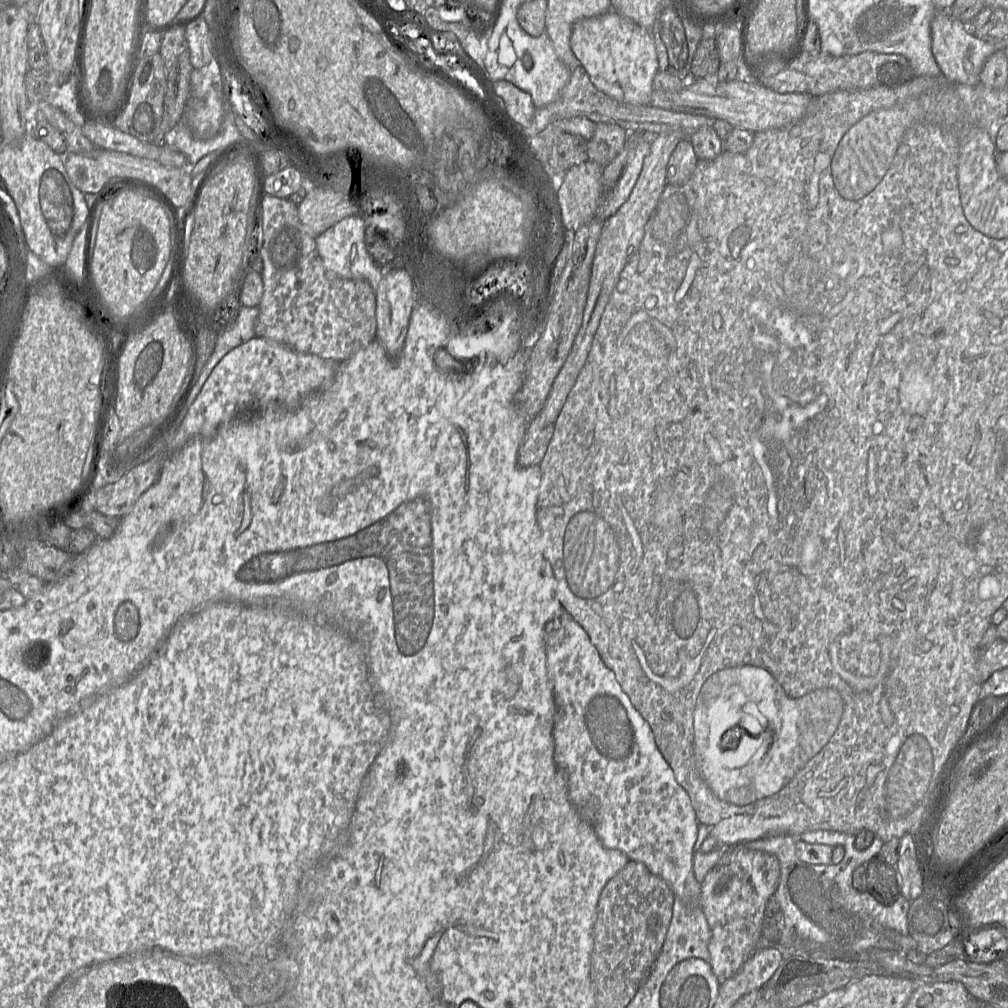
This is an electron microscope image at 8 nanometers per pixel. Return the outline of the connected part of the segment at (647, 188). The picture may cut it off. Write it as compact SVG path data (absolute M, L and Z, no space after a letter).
M670 132L653 136L649 154L646 156L641 173L627 201L618 211L604 222L592 264L592 275L581 328L575 338L571 352L556 376L547 401L540 411L542 420L554 423L565 404L567 396L585 365L601 316L610 296L619 281L620 274L638 248L645 235L645 227L658 205L667 186L667 164L678 142L683 138L680 132Z

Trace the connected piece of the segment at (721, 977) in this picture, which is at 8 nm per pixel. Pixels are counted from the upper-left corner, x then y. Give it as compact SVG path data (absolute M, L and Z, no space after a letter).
M744 844L726 846L717 864L701 882L700 908L702 909L712 936L708 944L709 964L719 983L733 977L744 963L757 952L757 942L763 935L765 907L775 894L780 881L780 864L774 855L747 848Z

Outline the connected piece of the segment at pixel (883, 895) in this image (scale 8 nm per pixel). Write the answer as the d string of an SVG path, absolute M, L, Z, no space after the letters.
M880 857L867 863L867 891L880 903L892 905L900 896L896 867L886 864Z

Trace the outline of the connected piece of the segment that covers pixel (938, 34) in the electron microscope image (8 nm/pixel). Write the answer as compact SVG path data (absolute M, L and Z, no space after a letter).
M939 12L935 15L931 22L931 50L932 54L936 60L937 65L939 66L941 70L941 75L945 77L948 81L953 82L953 83L960 83L960 84L966 84L966 85L976 85L980 83L980 74L983 69L983 66L987 59L995 52L995 46L992 41L997 41L997 40L982 40L978 37L976 37L973 33L970 32L969 27L966 24L963 24L961 21L958 19L954 18L949 12Z

